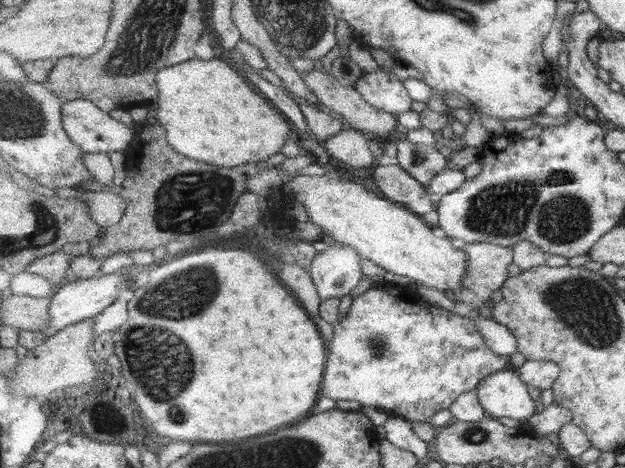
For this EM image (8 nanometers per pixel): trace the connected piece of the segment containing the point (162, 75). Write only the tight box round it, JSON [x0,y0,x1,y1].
[155,58,291,168]

